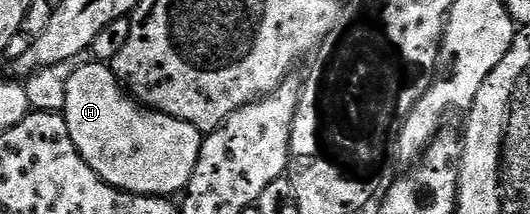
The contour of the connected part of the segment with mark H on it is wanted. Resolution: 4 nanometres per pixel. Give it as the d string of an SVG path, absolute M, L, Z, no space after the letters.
M78 64L77 69L67 79L66 105L63 110L67 131L81 158L108 185L114 185L124 193L140 193L147 197L169 197L177 192L180 194L193 178L203 134L191 127L191 123L183 123L183 119L175 119L166 113L156 113L154 109L146 109L126 92L108 64L88 64Z

